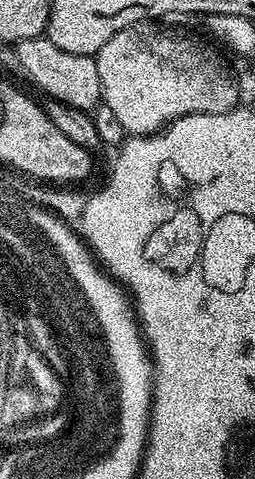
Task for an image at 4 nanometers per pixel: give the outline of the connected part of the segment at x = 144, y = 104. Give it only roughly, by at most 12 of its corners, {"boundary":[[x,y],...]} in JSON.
{"boundary":[[157,26],[94,56],[127,134],[224,113],[238,87],[212,48]]}

